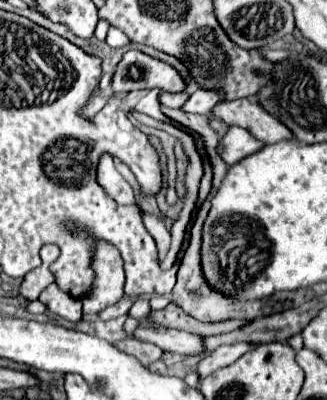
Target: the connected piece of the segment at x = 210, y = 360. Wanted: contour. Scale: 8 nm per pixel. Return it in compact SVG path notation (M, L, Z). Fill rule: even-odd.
M234 343L234 345L222 345L214 351L210 351L200 363L198 363L198 375L200 379L212 375L216 369L232 365L234 361L238 361L248 349L252 349L252 345L248 343Z

